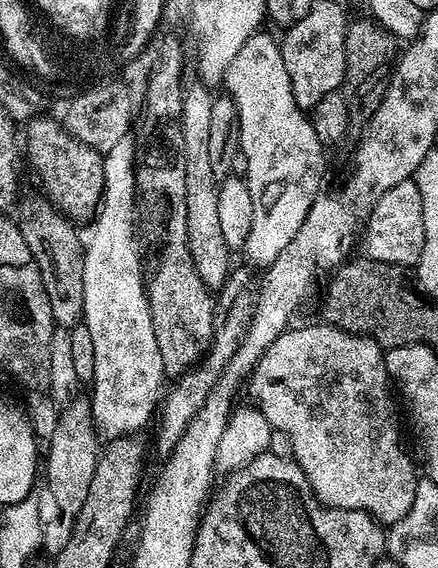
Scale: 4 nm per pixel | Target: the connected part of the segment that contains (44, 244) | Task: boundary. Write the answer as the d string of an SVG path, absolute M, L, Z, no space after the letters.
M49 204L38 206L21 222L26 245L39 265L40 275L51 305L53 322L59 328L70 329L83 318L84 301L84 248L79 241L79 230L68 217Z

